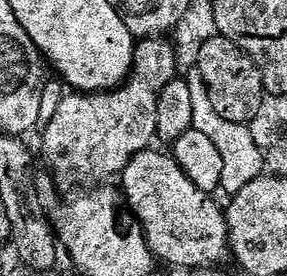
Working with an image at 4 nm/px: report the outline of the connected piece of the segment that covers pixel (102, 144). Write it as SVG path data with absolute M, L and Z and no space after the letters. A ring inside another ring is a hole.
M168 37L142 38L136 43L133 69L128 78L116 89L104 93L66 93L62 104L49 123L43 126L45 132L45 158L61 186L77 186L80 182L97 182L100 178L120 175L125 166L137 154L150 149L157 138L155 119L159 113L159 96L171 80L178 77L177 50L168 42Z

